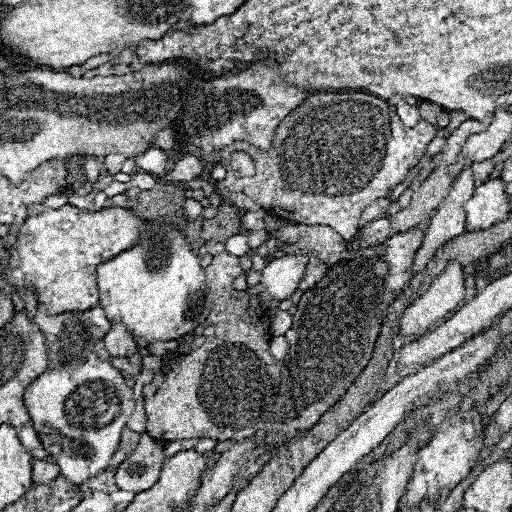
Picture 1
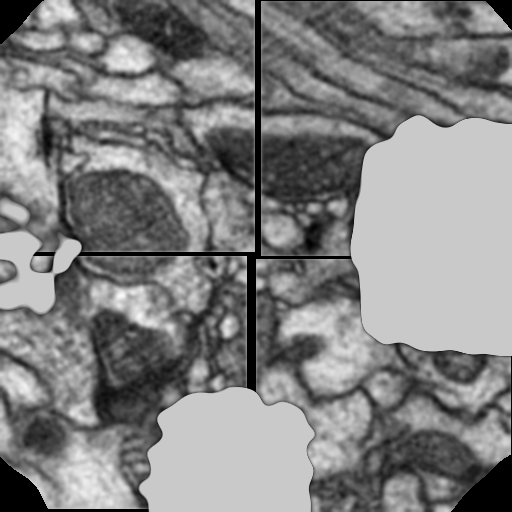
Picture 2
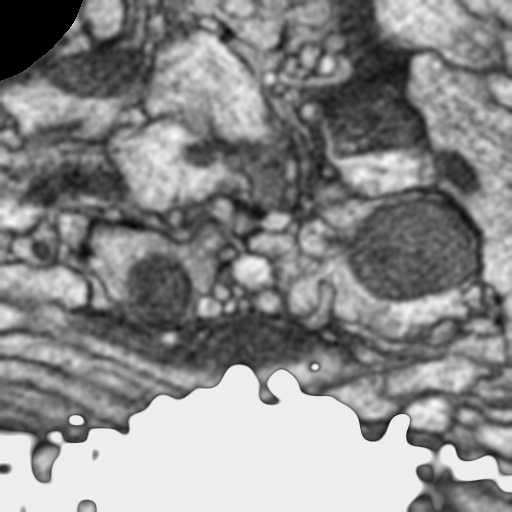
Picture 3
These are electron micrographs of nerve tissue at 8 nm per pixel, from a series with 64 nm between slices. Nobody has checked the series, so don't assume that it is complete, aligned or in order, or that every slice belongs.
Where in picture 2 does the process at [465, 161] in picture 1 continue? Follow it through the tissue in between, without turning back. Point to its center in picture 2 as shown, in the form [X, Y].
[53, 78]

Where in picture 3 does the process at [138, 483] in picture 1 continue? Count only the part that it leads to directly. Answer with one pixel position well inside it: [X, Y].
[38, 247]

